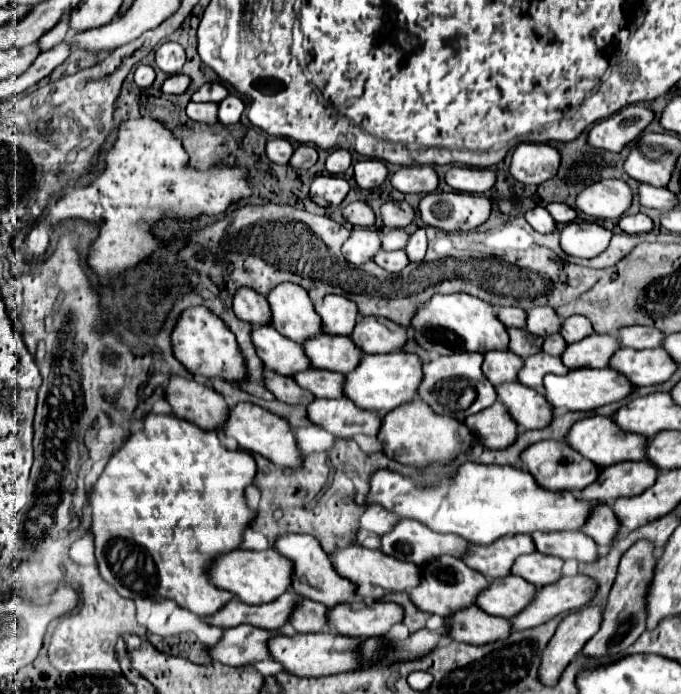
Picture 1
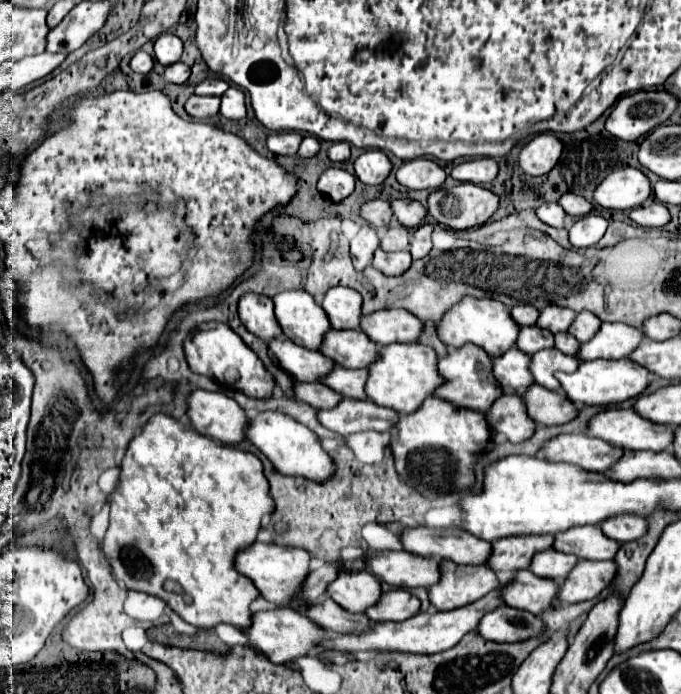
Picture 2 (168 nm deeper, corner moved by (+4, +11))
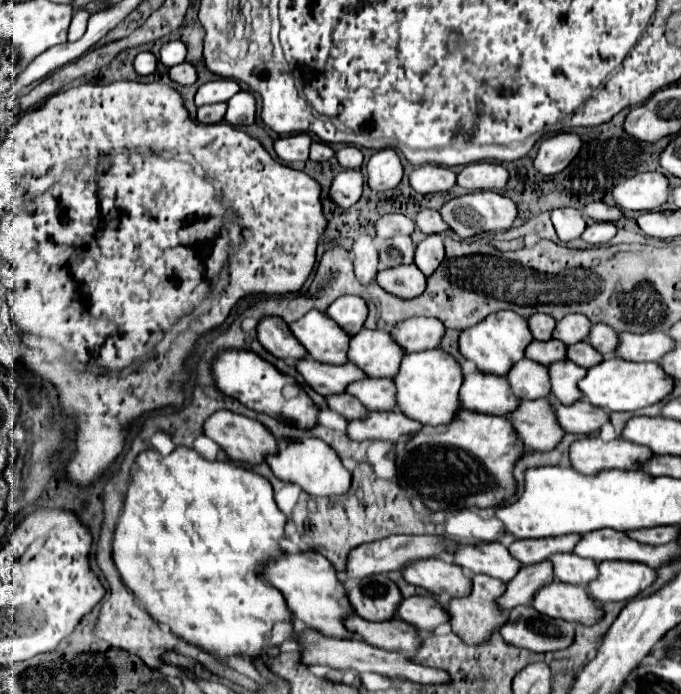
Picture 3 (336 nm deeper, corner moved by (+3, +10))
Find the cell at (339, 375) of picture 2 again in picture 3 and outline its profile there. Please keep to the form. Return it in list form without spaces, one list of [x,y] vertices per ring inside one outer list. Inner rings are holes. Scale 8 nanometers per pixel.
[[[364,378],[348,386],[348,392],[354,394],[368,410],[396,410],[396,386],[388,378]]]

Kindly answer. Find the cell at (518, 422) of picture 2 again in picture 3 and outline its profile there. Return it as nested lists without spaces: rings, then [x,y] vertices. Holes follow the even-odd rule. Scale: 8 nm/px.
[[[552,398],[520,402],[518,410],[510,416],[510,422],[524,440],[526,450],[554,450],[554,446],[558,446],[566,434],[556,420]]]

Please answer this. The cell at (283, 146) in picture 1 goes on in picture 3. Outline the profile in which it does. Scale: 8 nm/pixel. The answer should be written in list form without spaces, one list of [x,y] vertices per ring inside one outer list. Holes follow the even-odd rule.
[[[292,134],[276,140],[274,150],[280,160],[284,162],[296,162],[296,160],[308,160],[312,138],[308,134]]]

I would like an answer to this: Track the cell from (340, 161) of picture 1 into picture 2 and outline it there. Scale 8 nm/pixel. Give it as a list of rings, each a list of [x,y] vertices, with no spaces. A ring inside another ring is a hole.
[[[339,141],[339,143],[333,143],[331,147],[329,147],[329,151],[327,151],[327,157],[331,159],[331,161],[347,161],[349,159],[349,143],[345,143],[345,141]]]

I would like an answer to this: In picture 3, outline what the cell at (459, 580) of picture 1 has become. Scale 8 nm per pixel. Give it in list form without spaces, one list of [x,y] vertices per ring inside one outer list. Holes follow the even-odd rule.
[[[474,574],[474,590],[470,596],[466,598],[452,598],[452,602],[448,602],[444,608],[450,612],[450,624],[456,636],[460,636],[466,644],[476,646],[476,644],[486,644],[488,638],[500,630],[506,622],[508,622],[508,614],[504,610],[500,610],[498,606],[498,598],[506,592],[506,584],[496,580],[496,578],[488,578],[484,574]]]

